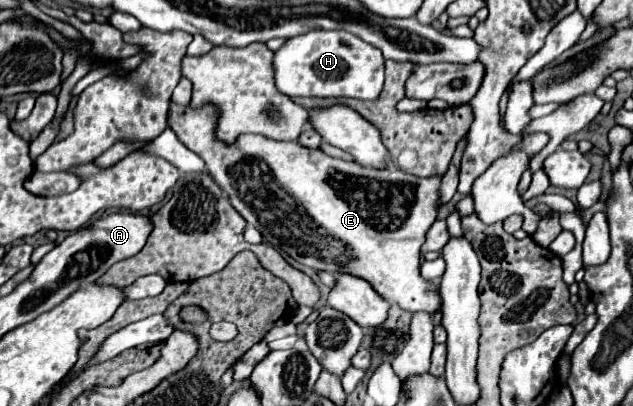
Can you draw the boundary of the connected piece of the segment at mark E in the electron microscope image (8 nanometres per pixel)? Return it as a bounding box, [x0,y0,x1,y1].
[169,103,441,315]

